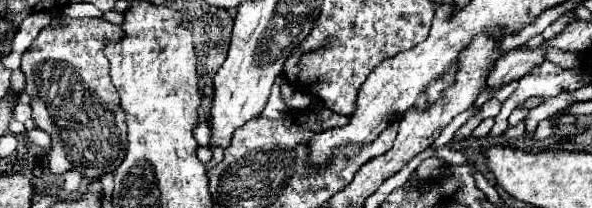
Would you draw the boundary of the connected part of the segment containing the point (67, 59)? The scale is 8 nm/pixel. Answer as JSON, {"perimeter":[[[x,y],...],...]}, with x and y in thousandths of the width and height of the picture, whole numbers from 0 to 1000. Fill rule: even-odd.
{"perimeter":[[[100,77],[100,91],[88,91],[88,111],[64,159],[51,236],[37,264],[37,322],[44,341],[41,438],[51,466],[57,601],[88,659],[88,707],[78,736],[88,841],[105,841],[125,813],[139,851],[159,870],[176,832],[189,832],[206,784],[216,697],[216,611],[203,514],[199,438],[186,389],[186,303],[176,264],[179,207],[203,197],[206,178],[209,149],[203,120],[182,111],[172,87]]]}

